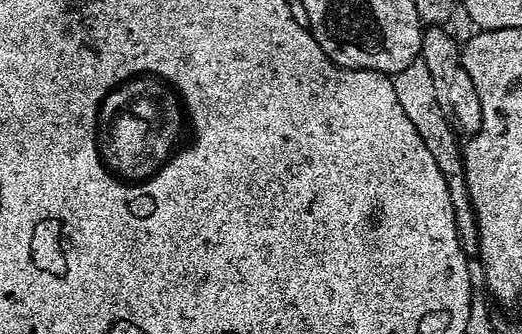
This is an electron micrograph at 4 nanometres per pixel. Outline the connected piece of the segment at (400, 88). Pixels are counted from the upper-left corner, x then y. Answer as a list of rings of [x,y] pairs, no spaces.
[[[419,56],[401,69],[391,79],[396,98],[400,108],[407,113],[408,120],[412,121],[413,127],[419,133],[420,138],[427,145],[428,152],[435,157],[440,172],[444,174],[445,183],[448,184],[449,195],[452,201],[453,215],[456,219],[458,239],[461,241],[462,250],[468,256],[477,255],[479,250],[479,226],[476,224],[475,210],[472,208],[471,197],[468,196],[467,178],[464,176],[463,156],[460,140],[453,123],[447,117],[440,102],[436,97],[436,88],[433,87],[432,76],[429,75],[428,66]]]

